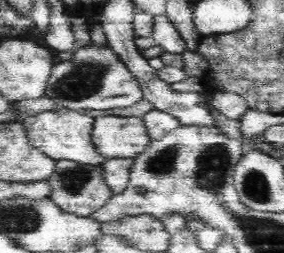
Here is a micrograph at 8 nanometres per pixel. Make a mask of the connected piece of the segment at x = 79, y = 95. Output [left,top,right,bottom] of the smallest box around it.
[44,43,144,111]

